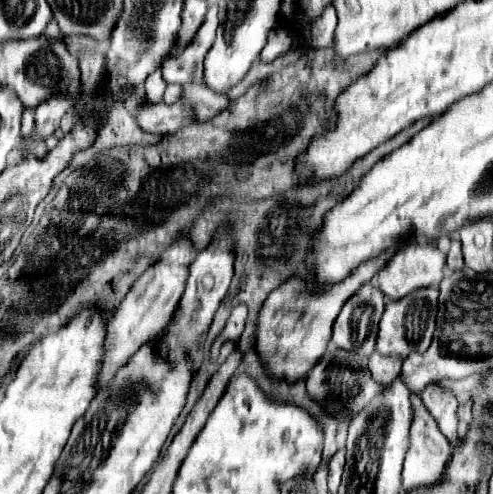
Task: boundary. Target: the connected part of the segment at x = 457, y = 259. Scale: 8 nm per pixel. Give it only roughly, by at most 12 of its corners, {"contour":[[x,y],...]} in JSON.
{"contour":[[454,240],[448,250],[448,268],[462,270],[464,256],[460,240]]}

